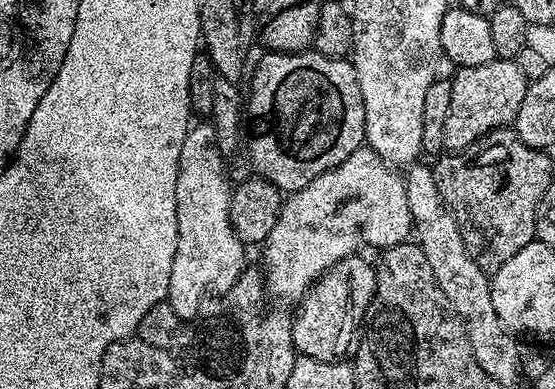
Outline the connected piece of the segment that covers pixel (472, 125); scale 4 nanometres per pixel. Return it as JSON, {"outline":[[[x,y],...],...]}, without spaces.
{"outline":[[[495,58],[484,65],[476,65],[471,68],[459,67],[455,71],[452,86],[452,106],[448,110],[448,119],[444,122],[443,149],[457,154],[473,148],[479,140],[489,137],[496,128],[505,128],[513,125],[516,114],[520,110],[520,102],[524,102],[528,76],[522,73],[522,68],[514,60]]]}

